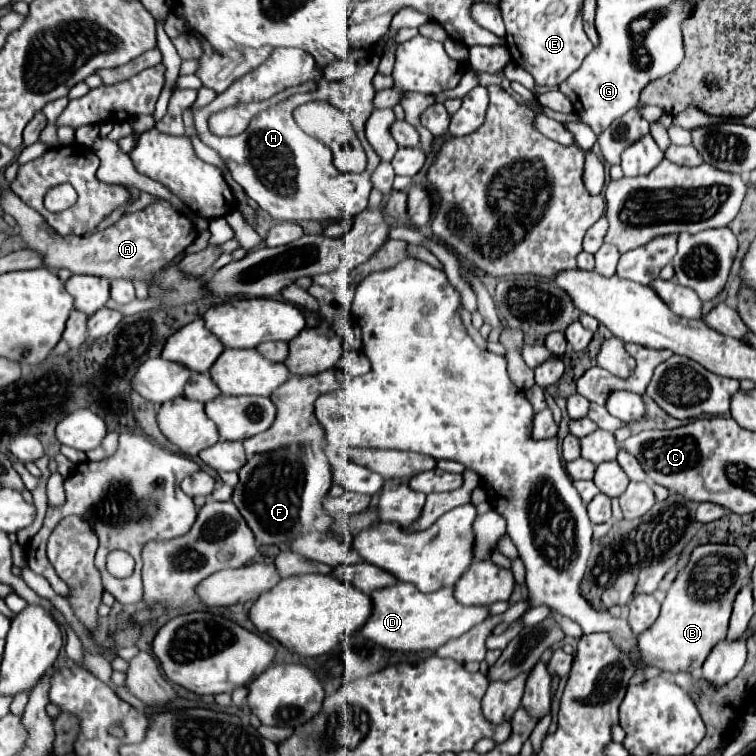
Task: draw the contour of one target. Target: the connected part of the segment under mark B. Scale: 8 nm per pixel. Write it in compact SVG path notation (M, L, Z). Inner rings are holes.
M736 544L696 546L672 582L656 622L638 636L642 662L662 672L698 672L714 644L726 638L736 592L748 582L746 554Z

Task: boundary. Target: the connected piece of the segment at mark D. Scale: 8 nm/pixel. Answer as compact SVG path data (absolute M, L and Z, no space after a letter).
M396 582L394 586L372 592L370 596L374 600L374 610L360 634L390 650L438 650L448 640L460 638L462 634L484 622L490 614L488 608L462 606L458 600L454 600L452 588L440 588L436 592L424 594L414 584Z

